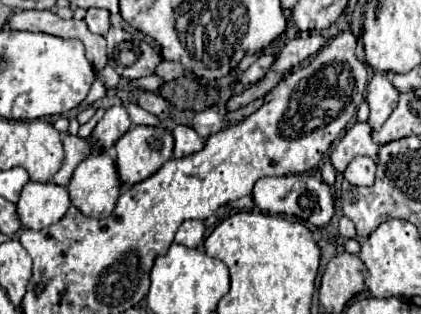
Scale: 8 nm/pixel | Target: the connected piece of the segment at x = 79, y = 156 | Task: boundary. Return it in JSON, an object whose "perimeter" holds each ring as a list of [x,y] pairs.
{"perimeter":[[[65,135],[63,137],[63,149],[65,149],[65,161],[63,161],[61,169],[55,173],[53,183],[61,185],[61,187],[67,187],[67,183],[71,181],[71,175],[73,175],[75,167],[85,157],[89,157],[93,151],[97,151],[99,147],[91,139],[79,139],[79,137]]]}

